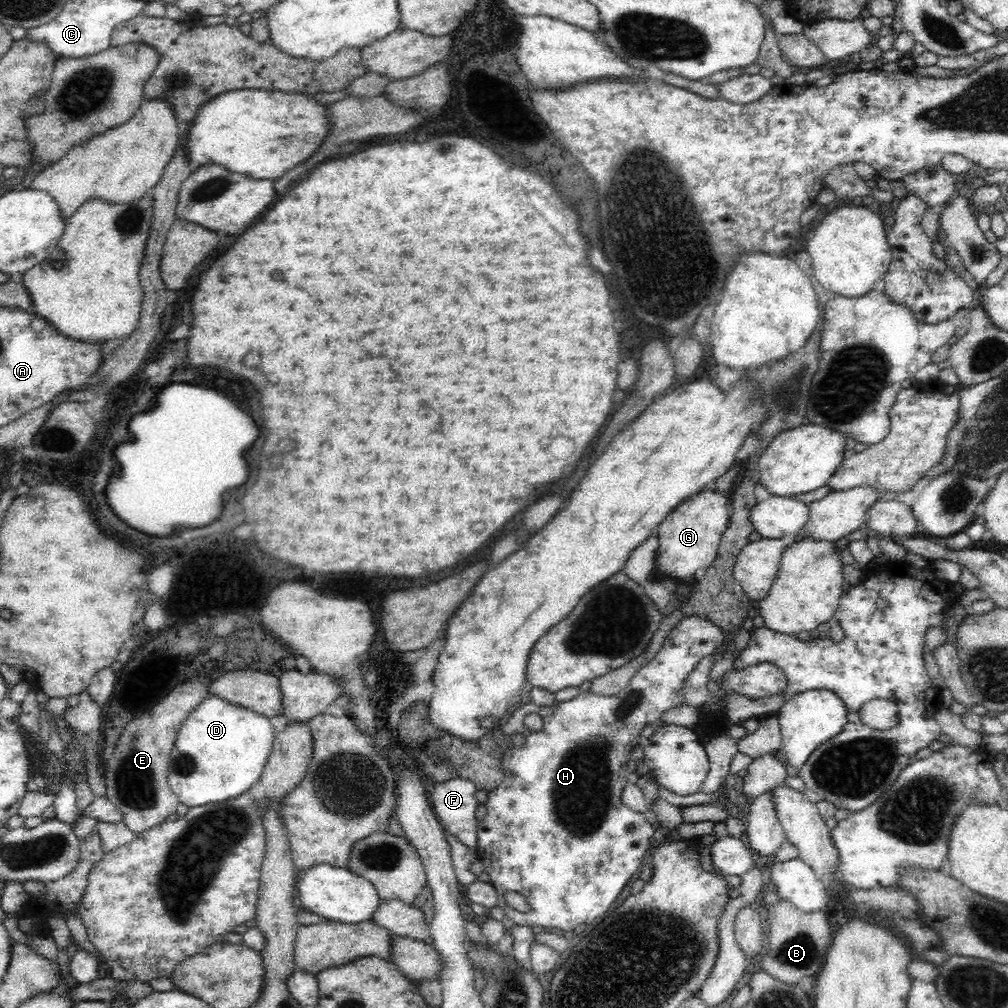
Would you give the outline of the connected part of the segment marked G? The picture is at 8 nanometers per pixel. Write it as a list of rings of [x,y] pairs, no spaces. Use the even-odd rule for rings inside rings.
[[[709,487],[690,496],[672,514],[668,514],[656,532],[659,546],[656,548],[655,578],[693,578],[696,570],[708,569],[718,555],[729,513],[728,496],[722,496]]]

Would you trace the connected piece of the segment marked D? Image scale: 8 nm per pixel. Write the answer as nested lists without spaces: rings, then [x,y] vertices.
[[[216,697],[204,698],[178,729],[169,760],[172,791],[187,807],[220,802],[247,791],[259,779],[276,733],[273,720]]]

